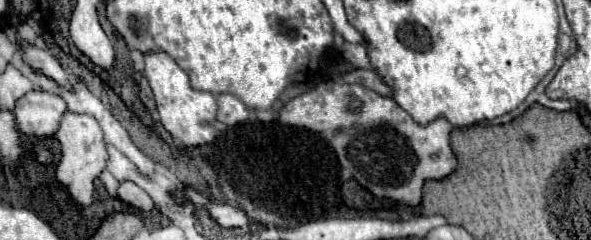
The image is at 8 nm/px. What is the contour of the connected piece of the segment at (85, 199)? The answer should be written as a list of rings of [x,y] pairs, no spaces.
[[[65,112],[63,120],[59,124],[59,130],[55,132],[55,138],[61,144],[61,162],[57,166],[57,180],[67,186],[73,200],[81,206],[91,206],[93,202],[93,180],[101,174],[101,170],[107,166],[107,150],[103,132],[93,116],[85,114],[73,114]]]

